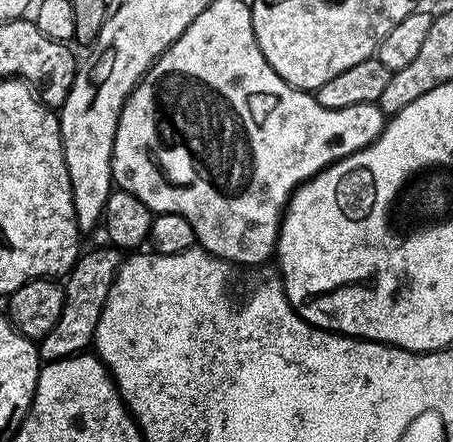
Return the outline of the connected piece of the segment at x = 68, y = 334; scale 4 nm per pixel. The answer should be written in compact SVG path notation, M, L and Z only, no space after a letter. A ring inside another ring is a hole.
M112 244L104 245L97 246L86 254L85 251L78 253L77 263L69 269L63 282L65 288L63 312L59 312L59 320L55 320L55 328L51 328L47 336L39 339L42 363L72 358L75 354L88 351L94 345L93 337L99 328L99 316L103 316L109 290L115 284L123 261L122 251L118 247Z

